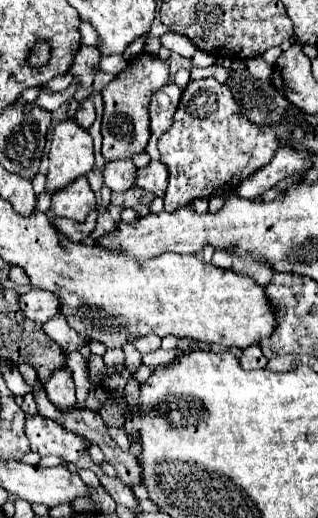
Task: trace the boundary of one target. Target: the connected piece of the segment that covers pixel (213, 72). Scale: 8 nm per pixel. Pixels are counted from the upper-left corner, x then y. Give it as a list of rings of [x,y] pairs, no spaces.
[[[212,64],[208,68],[192,68],[192,78],[216,78],[222,84],[226,82],[228,74],[230,74],[230,70],[226,70],[222,66],[216,66],[216,64]]]

